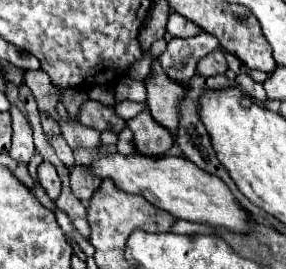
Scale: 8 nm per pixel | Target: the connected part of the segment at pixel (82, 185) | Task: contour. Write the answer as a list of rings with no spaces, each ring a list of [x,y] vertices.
[[[71,170],[69,178],[71,178],[71,190],[81,202],[87,202],[101,184],[101,178],[93,178],[93,174],[85,174],[85,170]]]

